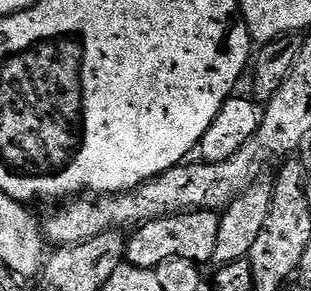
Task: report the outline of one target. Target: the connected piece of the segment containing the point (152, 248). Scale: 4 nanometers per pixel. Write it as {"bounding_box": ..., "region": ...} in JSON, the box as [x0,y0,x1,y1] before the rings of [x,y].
{"bounding_box":[126,210,220,270],"region":[[[193,210],[177,212],[174,216],[163,216],[160,220],[151,220],[139,225],[133,236],[126,240],[126,260],[133,268],[154,270],[166,258],[186,258],[201,266],[207,265],[214,254],[218,239],[220,216],[212,210]]]}

